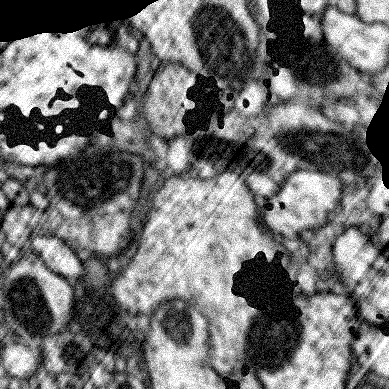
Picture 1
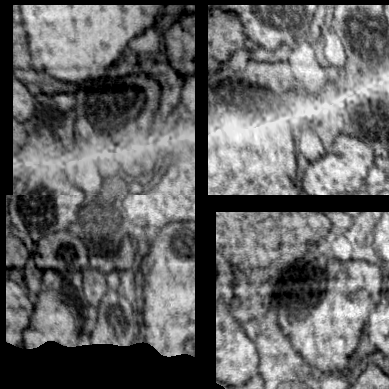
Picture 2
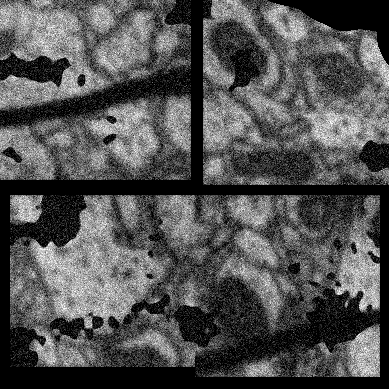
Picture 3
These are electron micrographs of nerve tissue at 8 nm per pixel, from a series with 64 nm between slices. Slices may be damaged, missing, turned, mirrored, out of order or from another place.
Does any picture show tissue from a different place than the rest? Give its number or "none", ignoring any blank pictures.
none

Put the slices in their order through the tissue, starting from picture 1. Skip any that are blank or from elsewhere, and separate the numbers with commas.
1, 2, 3

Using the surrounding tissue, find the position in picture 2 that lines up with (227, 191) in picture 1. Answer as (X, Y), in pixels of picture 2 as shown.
(273, 143)

